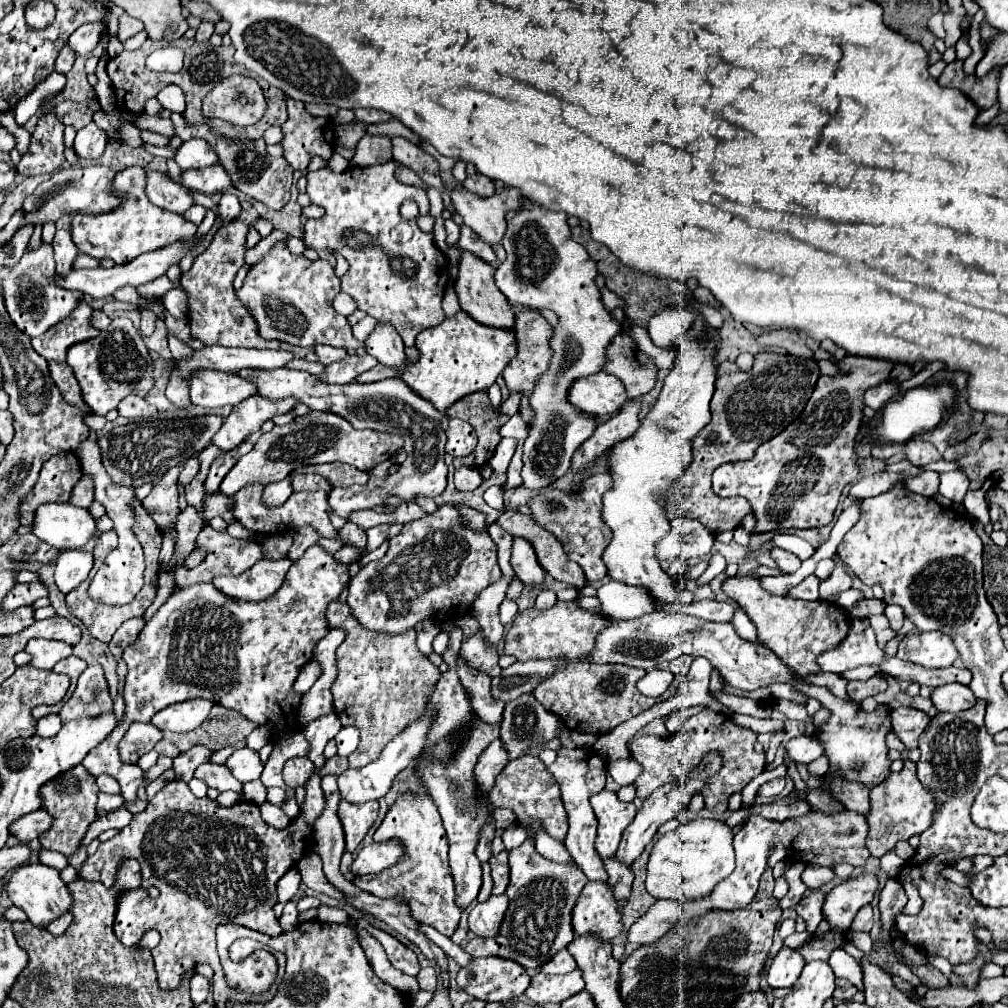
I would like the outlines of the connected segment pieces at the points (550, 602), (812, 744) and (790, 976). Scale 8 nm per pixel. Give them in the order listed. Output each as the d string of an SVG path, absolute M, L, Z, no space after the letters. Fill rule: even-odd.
M542 591L535 601L535 607L540 610L547 610L554 606L557 602L557 596L553 591Z
M799 735L795 739L791 739L785 747L789 757L795 763L811 763L815 759L819 759L823 755L823 747L821 742L815 738L816 735Z
M781 947L781 951L773 959L769 973L767 973L769 985L773 989L795 985L803 967L805 967L805 961L803 961L803 957L799 957L799 951L791 949L791 947Z

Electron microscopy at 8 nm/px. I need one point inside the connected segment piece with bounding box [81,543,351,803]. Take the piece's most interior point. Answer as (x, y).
(201, 643)

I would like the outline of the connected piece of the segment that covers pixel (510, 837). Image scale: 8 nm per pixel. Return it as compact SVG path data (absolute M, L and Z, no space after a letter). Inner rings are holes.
M517 823L509 825L509 827L505 829L505 833L503 833L503 843L505 843L505 849L507 849L507 851L509 851L509 849L515 849L517 845L521 845L525 839L527 839L527 831L525 831L525 827L521 827L521 825L517 825Z

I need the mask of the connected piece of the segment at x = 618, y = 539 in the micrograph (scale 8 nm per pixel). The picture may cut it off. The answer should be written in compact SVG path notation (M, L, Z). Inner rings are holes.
M711 335L703 343L697 343L697 341L683 343L679 347L677 363L675 363L673 371L669 373L669 377L665 379L659 397L655 399L655 403L651 405L649 413L641 421L641 427L627 441L621 441L619 445L615 445L615 449L609 449L605 453L605 459L607 459L607 465L609 465L609 473L613 477L613 487L611 487L611 491L607 491L603 495L603 509L601 509L603 521L613 531L613 541L609 543L609 547L603 553L607 575L611 579L623 581L627 585L643 585L643 587L647 587L647 591L657 601L665 601L665 603L675 601L677 599L677 591L675 591L675 583L659 567L659 563L655 559L655 543L669 531L667 497L669 497L673 485L683 475L683 471L693 461L693 445L691 445L691 441L711 421L709 401L713 397L713 383L715 383L715 369L717 369L713 365L715 353L717 353L717 345L713 343Z

